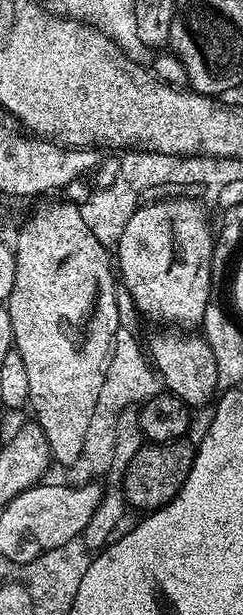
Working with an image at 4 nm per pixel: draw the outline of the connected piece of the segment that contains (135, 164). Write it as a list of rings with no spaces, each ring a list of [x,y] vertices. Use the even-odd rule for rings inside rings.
[[[130,152],[123,158],[126,159],[122,162],[122,171],[110,182],[110,194],[118,198],[119,204],[122,205],[122,214],[110,210],[110,194],[106,190],[95,189],[90,199],[80,206],[84,224],[88,224],[92,236],[96,236],[96,240],[100,240],[100,244],[107,248],[117,247],[118,237],[120,232],[124,232],[127,218],[132,216],[139,203],[151,193],[150,182],[162,182],[166,174],[170,174],[170,182],[182,182],[182,166],[178,166],[178,162],[170,162],[170,156],[167,154]],[[150,162],[154,162],[154,166],[150,166]]]

